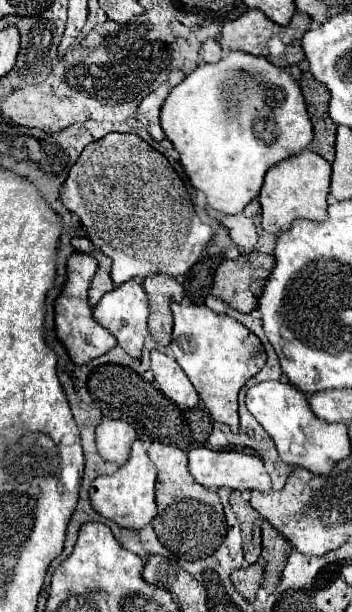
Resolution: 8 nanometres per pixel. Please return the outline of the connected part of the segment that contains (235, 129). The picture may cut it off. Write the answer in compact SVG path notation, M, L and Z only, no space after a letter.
M229 51L217 63L203 63L173 87L161 107L161 127L179 153L179 163L193 187L205 193L213 209L227 215L241 213L259 195L269 167L301 153L313 139L313 127L297 81L267 57L255 57L245 51Z

